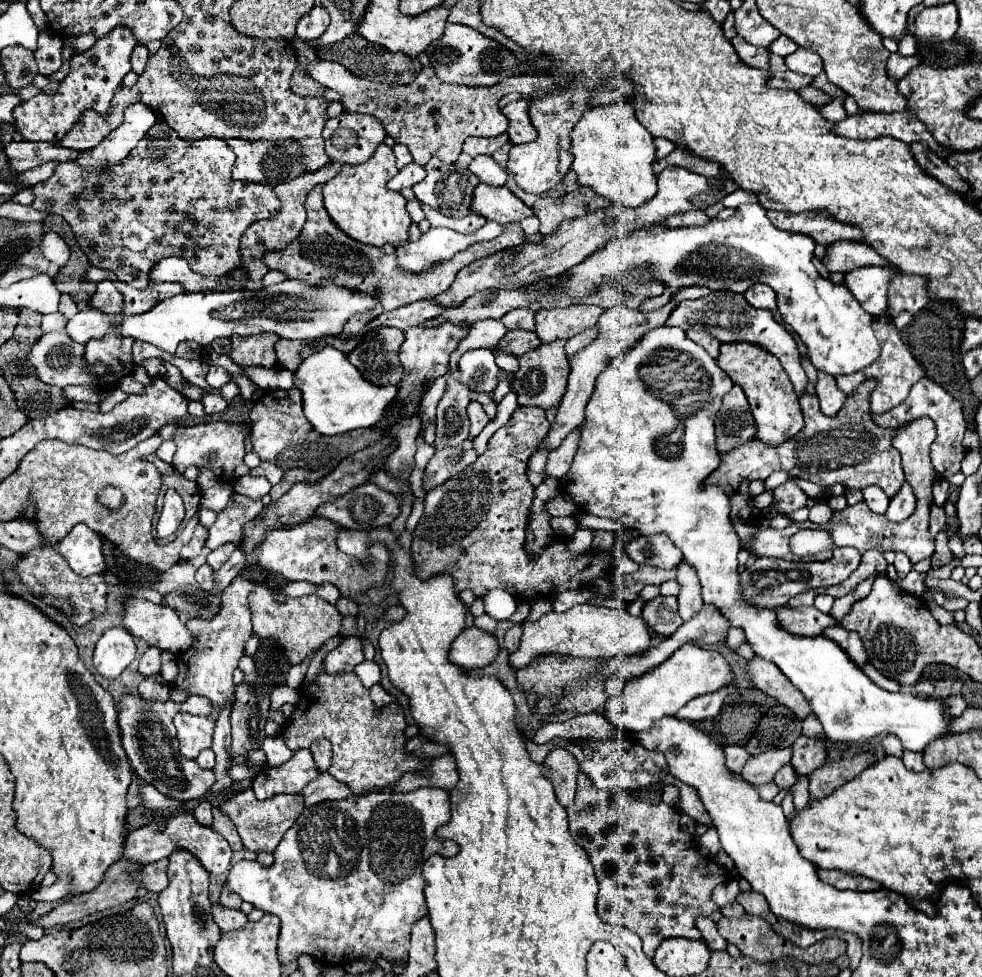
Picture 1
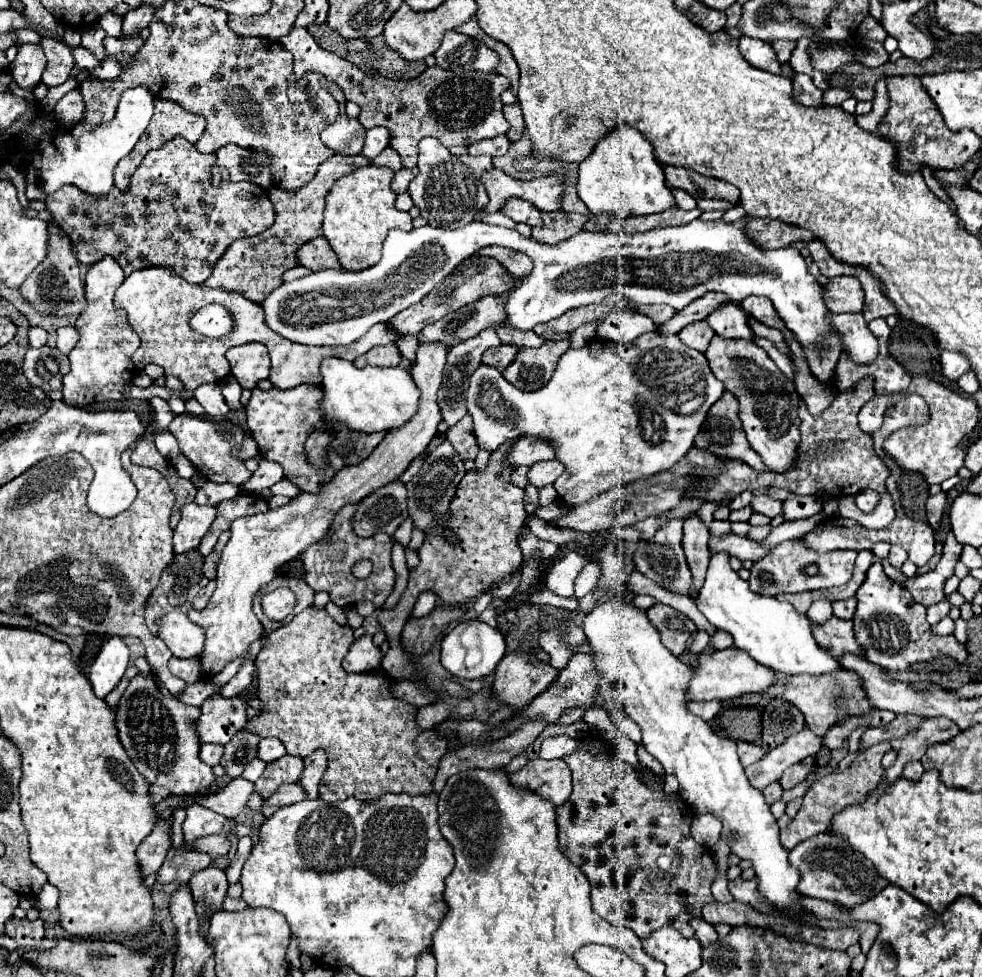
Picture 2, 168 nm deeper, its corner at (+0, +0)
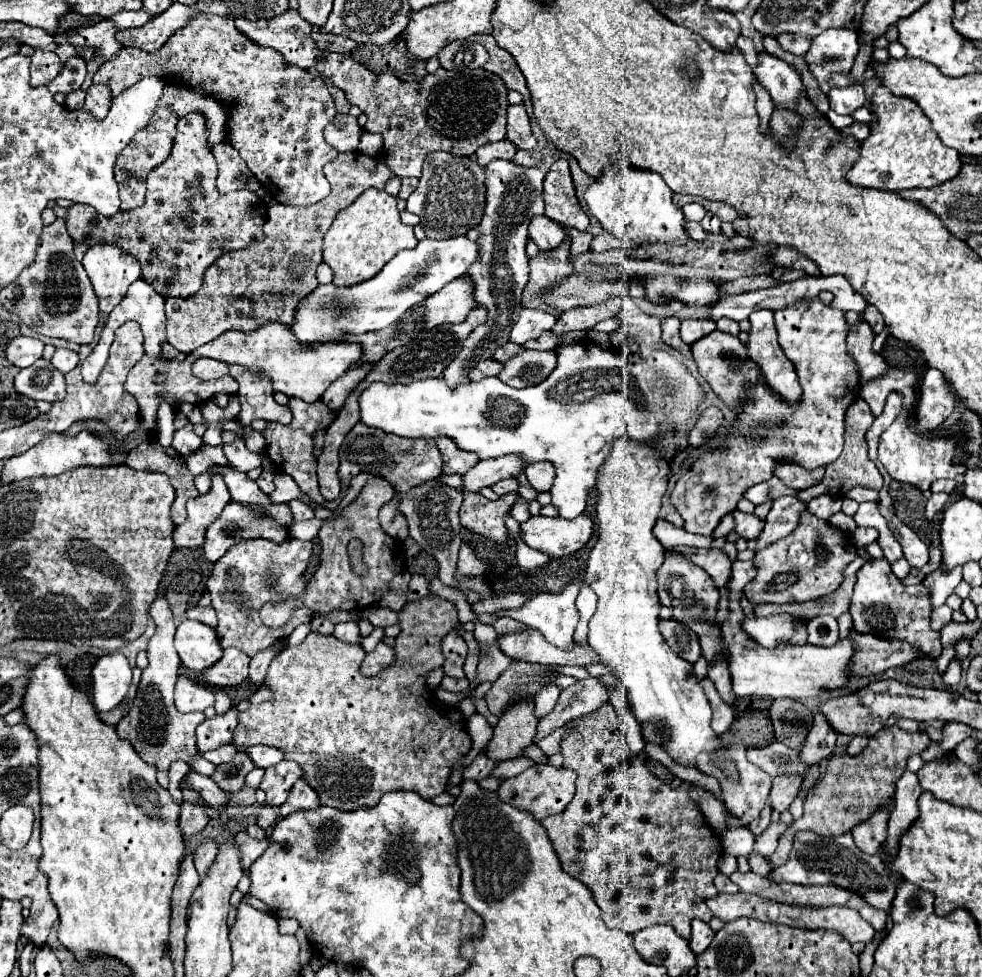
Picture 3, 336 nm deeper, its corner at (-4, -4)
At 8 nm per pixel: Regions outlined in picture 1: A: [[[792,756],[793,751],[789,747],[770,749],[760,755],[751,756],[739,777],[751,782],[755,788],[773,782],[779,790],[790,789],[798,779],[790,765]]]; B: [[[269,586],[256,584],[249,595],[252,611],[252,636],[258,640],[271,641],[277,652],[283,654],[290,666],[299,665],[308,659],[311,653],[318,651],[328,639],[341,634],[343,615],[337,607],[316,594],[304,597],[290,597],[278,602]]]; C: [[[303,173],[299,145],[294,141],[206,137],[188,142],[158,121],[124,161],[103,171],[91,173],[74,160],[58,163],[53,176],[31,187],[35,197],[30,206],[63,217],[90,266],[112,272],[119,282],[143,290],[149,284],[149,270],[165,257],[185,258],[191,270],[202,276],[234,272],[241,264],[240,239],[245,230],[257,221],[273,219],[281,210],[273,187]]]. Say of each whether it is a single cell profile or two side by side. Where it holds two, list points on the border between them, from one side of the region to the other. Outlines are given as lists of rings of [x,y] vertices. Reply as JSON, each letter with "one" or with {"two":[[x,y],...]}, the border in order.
{"A":{"two":[[789,764],[785,764],[774,775],[772,781]]},"B":"one","C":{"two":[[226,140],[235,157],[231,177],[269,184],[272,187]]}}

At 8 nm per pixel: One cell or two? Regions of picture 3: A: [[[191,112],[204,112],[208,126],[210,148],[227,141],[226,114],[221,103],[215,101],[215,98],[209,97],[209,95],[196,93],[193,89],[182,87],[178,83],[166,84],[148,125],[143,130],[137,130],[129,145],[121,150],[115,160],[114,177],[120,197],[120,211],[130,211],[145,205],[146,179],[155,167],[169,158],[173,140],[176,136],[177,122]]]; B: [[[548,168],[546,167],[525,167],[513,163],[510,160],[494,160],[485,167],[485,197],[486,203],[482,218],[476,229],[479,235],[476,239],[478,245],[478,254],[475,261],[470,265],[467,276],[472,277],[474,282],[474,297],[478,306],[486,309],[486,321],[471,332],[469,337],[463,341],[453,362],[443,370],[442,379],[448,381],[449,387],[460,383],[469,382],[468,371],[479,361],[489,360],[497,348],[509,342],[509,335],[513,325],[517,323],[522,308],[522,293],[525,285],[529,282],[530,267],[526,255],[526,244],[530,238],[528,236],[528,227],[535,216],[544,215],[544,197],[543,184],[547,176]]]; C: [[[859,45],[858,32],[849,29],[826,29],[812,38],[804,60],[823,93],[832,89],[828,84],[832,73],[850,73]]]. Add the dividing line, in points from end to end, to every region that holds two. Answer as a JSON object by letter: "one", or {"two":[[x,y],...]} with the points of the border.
{"A":"one","B":"one","C":"one"}

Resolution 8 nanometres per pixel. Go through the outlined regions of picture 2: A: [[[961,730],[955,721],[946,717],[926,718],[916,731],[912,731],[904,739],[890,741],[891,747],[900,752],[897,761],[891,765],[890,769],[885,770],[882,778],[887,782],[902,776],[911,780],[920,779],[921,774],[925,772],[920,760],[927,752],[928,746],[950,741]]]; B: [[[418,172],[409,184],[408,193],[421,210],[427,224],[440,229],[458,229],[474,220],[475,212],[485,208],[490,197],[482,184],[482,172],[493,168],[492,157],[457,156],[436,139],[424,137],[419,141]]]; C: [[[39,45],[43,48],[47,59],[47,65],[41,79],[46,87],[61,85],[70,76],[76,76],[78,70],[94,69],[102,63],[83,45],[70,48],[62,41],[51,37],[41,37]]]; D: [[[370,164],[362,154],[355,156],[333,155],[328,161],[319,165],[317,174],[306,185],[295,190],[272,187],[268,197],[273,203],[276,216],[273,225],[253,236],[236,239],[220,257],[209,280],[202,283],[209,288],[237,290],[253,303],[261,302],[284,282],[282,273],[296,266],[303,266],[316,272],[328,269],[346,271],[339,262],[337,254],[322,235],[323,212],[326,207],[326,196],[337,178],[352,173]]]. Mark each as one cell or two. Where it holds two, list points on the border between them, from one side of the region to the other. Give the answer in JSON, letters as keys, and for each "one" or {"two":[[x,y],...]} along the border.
{"A":{"two":[[919,760],[910,760],[901,769],[902,775]]},"B":"one","C":{"two":[[70,48],[69,50],[74,60],[72,75]]},"D":{"two":[[321,235],[319,234],[305,241],[296,250],[295,255],[298,265]]}}

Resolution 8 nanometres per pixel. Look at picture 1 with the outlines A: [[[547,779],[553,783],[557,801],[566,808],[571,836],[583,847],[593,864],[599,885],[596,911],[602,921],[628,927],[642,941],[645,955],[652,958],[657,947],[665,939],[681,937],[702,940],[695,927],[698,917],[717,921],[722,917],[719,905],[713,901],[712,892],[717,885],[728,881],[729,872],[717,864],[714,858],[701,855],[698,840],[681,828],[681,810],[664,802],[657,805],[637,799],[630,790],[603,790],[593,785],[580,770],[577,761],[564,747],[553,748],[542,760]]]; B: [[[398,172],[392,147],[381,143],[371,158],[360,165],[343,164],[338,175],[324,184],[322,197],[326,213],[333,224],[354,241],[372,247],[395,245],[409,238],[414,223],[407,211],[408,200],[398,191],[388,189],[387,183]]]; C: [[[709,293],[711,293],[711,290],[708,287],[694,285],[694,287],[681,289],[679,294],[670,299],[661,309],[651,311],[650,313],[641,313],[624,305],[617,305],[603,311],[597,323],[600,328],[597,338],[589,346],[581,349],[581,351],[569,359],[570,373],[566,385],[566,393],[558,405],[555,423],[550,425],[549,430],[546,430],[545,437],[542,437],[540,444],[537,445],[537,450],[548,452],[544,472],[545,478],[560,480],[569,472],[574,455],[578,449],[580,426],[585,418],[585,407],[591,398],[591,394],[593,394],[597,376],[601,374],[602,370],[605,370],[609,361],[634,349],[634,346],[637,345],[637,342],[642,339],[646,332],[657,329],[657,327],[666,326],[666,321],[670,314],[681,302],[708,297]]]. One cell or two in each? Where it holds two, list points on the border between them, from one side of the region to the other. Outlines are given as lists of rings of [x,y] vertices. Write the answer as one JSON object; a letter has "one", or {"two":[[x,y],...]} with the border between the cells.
{"A":{"two":[[581,771],[577,775],[572,802],[565,807]]},"B":"one","C":{"two":[[579,428],[575,428],[556,448],[548,452]]}}

